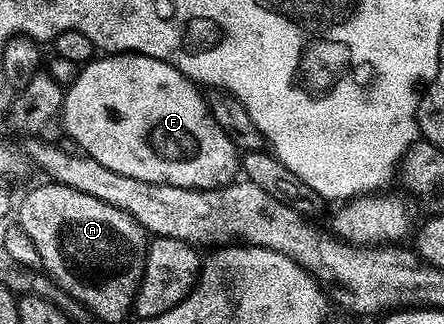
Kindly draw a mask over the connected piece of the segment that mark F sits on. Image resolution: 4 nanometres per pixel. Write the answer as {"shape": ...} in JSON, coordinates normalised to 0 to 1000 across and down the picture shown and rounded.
{"shape":[[[243,164],[232,176],[209,182],[205,194],[187,198],[171,247],[149,272],[140,380],[144,367],[144,392],[153,401],[155,423],[173,441],[169,451],[187,475],[212,485],[212,497],[223,497],[230,509],[239,509],[239,522],[257,522],[257,534],[284,534],[284,546],[311,546],[311,559],[381,565],[394,577],[437,577],[444,583],[505,577],[511,565],[520,565],[534,549],[536,457],[525,448],[520,423],[491,386],[491,373],[482,373],[482,361],[468,346],[466,302],[455,290],[455,281],[450,293],[450,281],[453,272],[444,259],[421,244],[399,207],[387,207],[381,194],[367,194],[336,170]]]}

